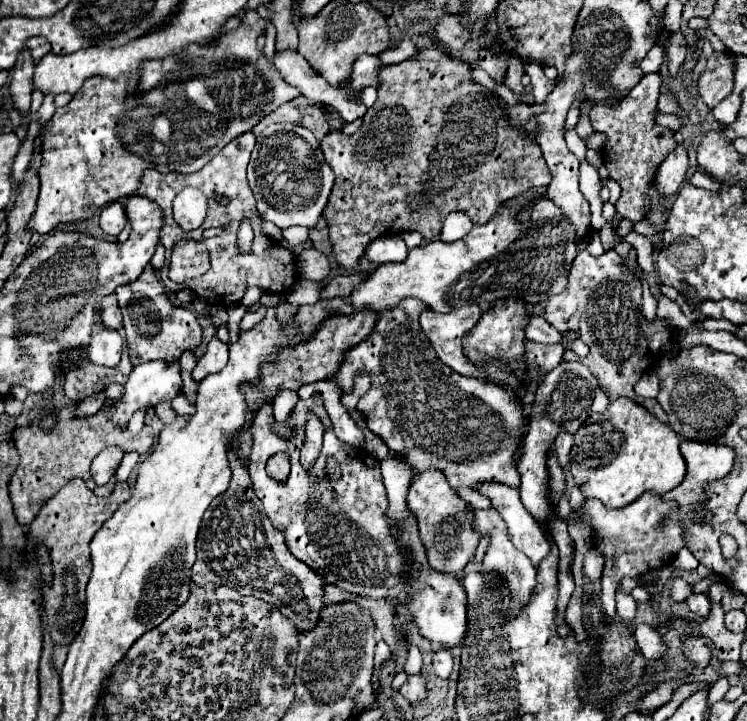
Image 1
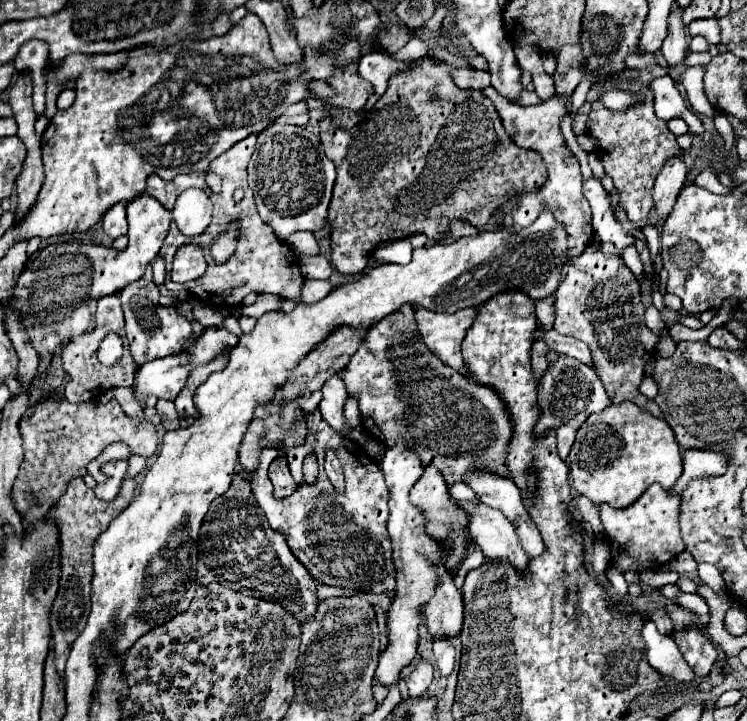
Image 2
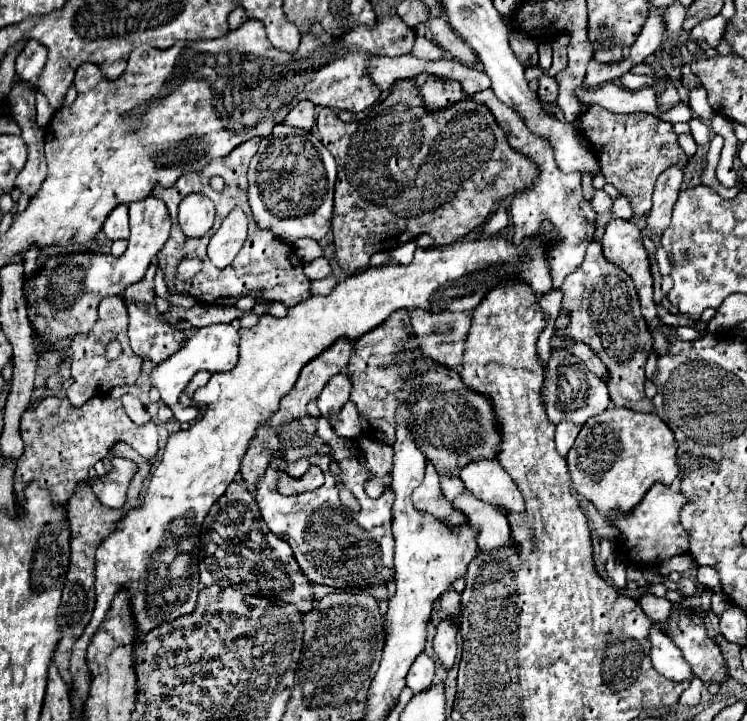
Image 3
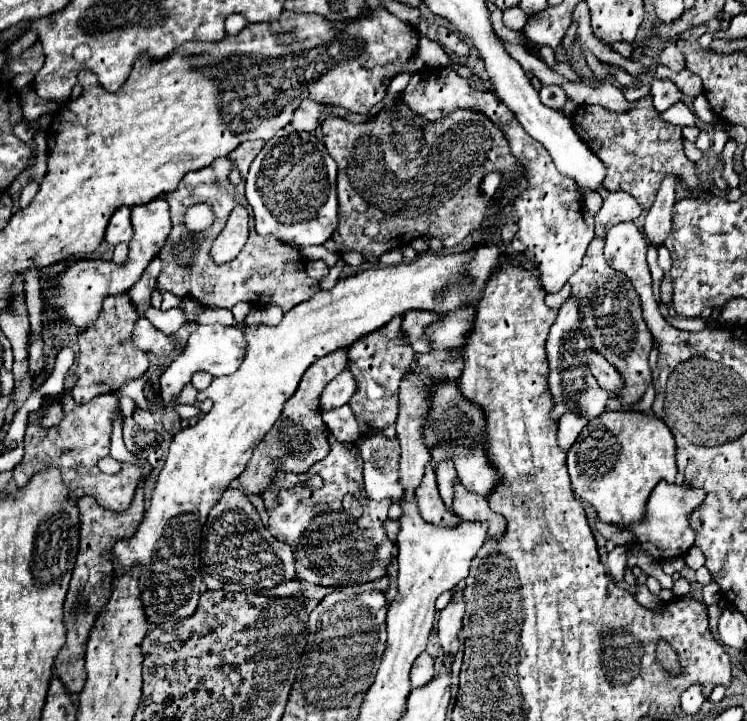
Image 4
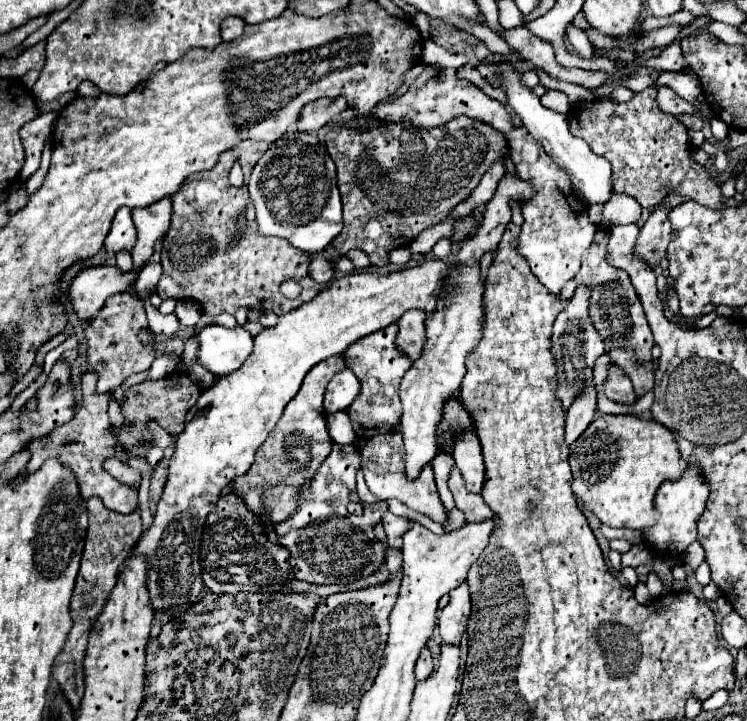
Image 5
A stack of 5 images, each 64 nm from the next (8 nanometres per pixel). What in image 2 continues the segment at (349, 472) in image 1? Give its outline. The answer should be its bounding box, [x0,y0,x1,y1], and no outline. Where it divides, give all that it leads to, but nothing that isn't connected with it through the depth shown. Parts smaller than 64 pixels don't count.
[252,408,464,640]

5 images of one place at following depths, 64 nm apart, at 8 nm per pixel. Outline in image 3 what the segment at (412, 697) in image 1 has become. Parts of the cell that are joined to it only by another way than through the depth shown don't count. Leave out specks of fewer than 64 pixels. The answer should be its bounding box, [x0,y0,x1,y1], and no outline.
[406,654,434,692]

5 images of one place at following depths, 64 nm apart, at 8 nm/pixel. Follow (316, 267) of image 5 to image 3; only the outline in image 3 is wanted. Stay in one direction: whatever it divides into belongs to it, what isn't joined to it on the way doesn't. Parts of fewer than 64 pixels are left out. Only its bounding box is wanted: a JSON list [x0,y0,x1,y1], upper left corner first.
[304,258,332,280]

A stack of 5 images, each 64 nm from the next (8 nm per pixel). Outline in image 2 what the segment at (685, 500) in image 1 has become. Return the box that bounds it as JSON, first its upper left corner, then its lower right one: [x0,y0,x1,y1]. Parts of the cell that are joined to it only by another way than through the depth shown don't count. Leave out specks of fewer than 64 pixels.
[670,450,728,496]

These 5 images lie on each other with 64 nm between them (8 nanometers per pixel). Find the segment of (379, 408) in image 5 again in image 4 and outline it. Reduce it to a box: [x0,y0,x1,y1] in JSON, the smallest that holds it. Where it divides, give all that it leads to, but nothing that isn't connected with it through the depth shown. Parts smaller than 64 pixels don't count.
[350,316,414,438]

